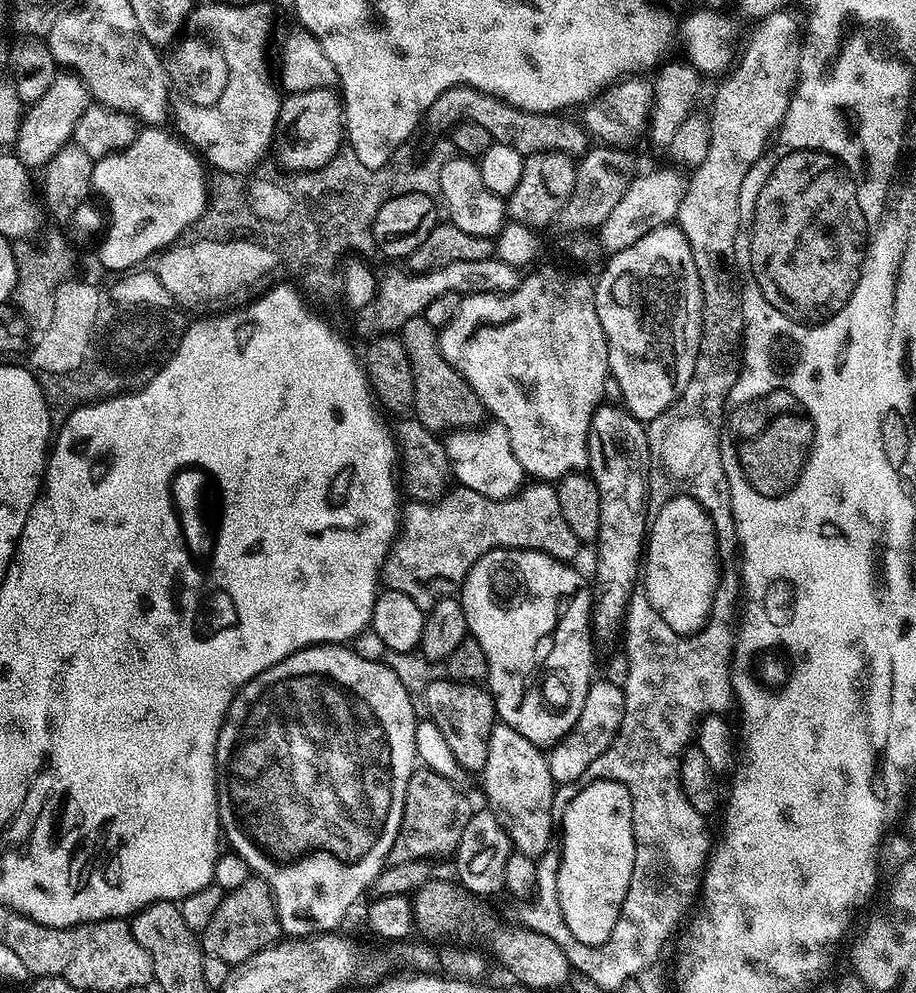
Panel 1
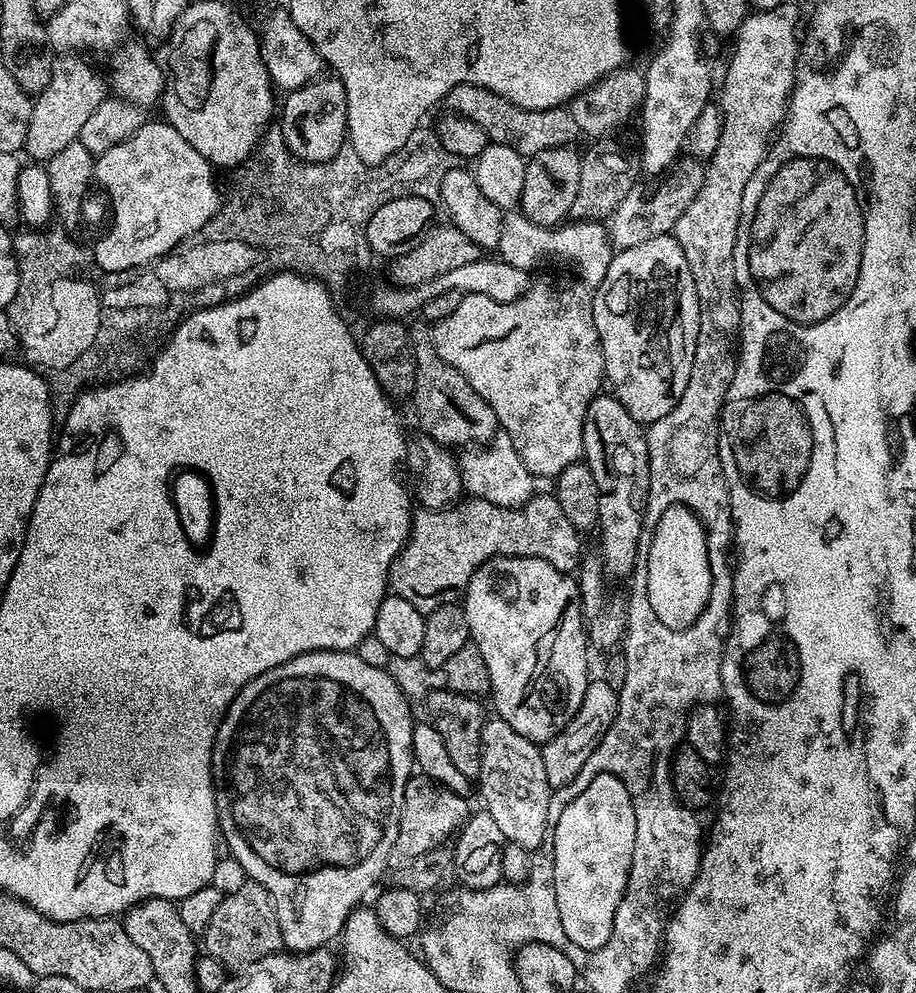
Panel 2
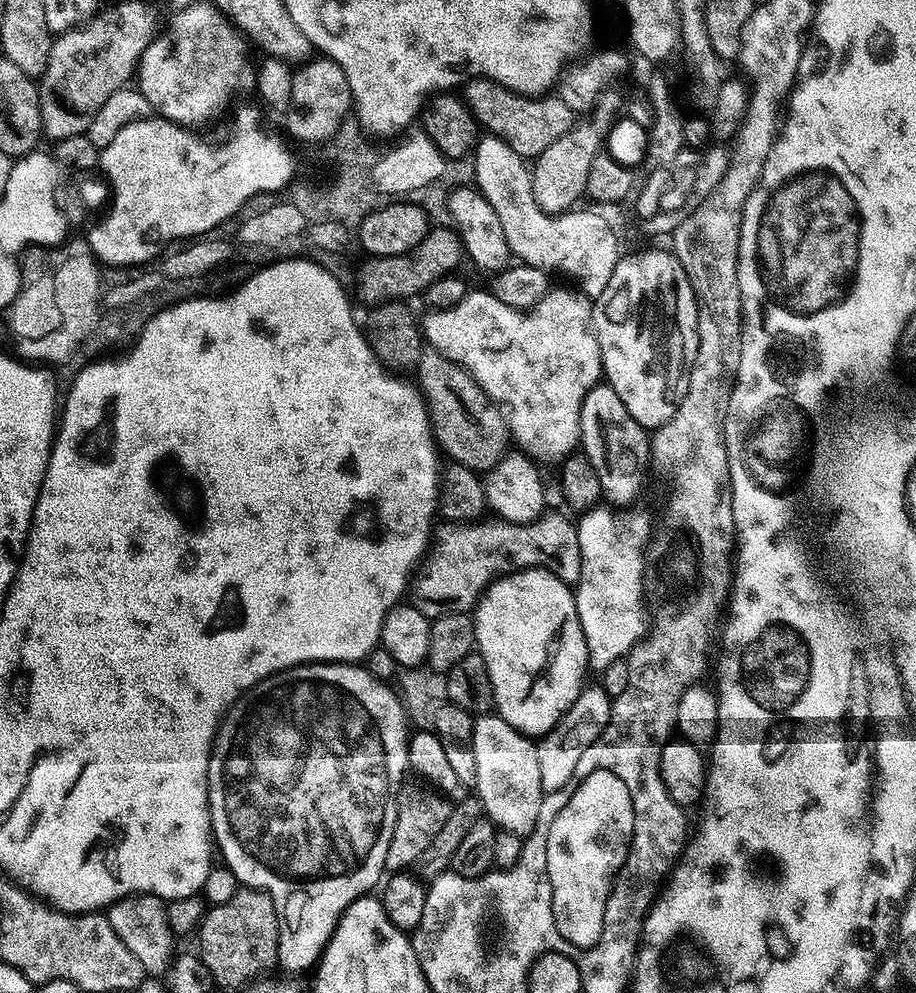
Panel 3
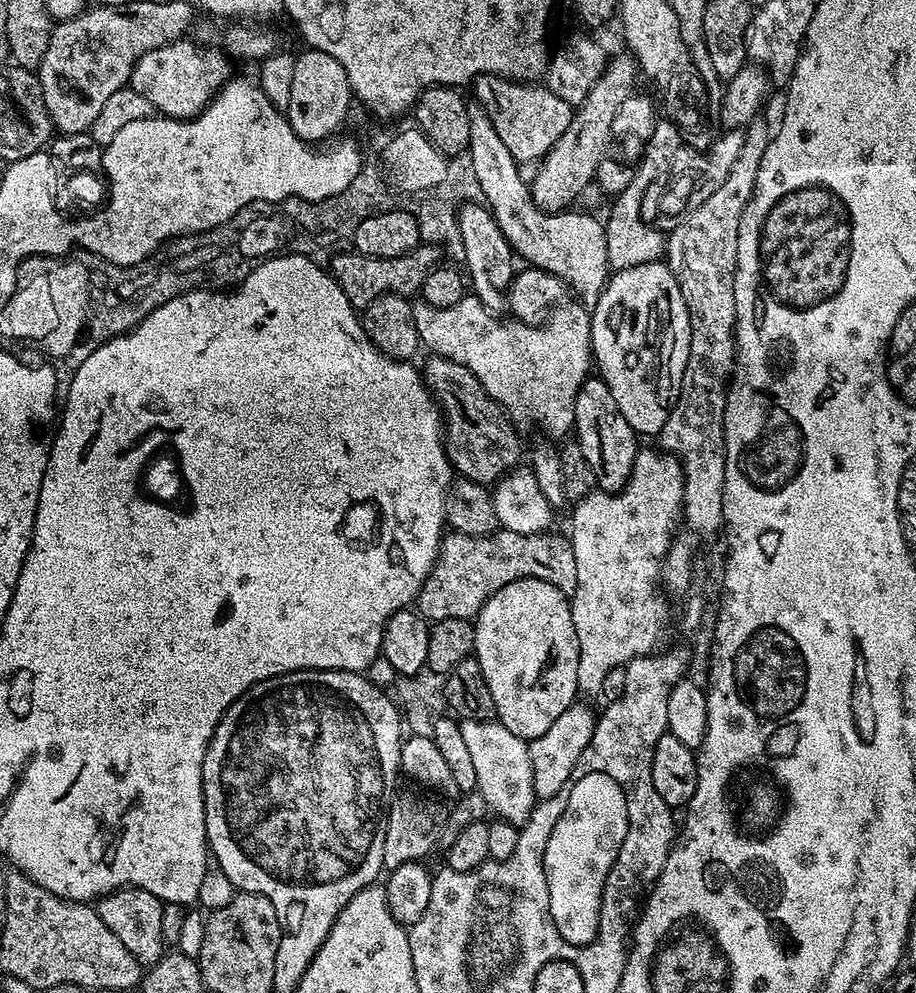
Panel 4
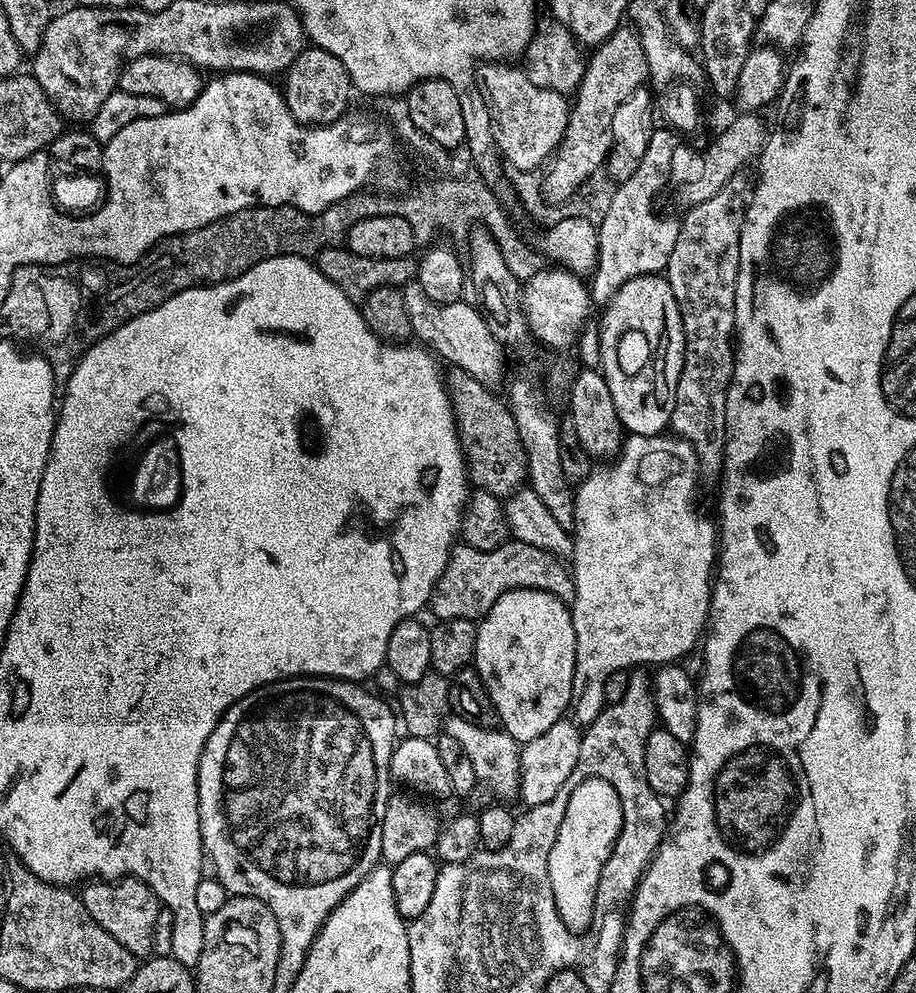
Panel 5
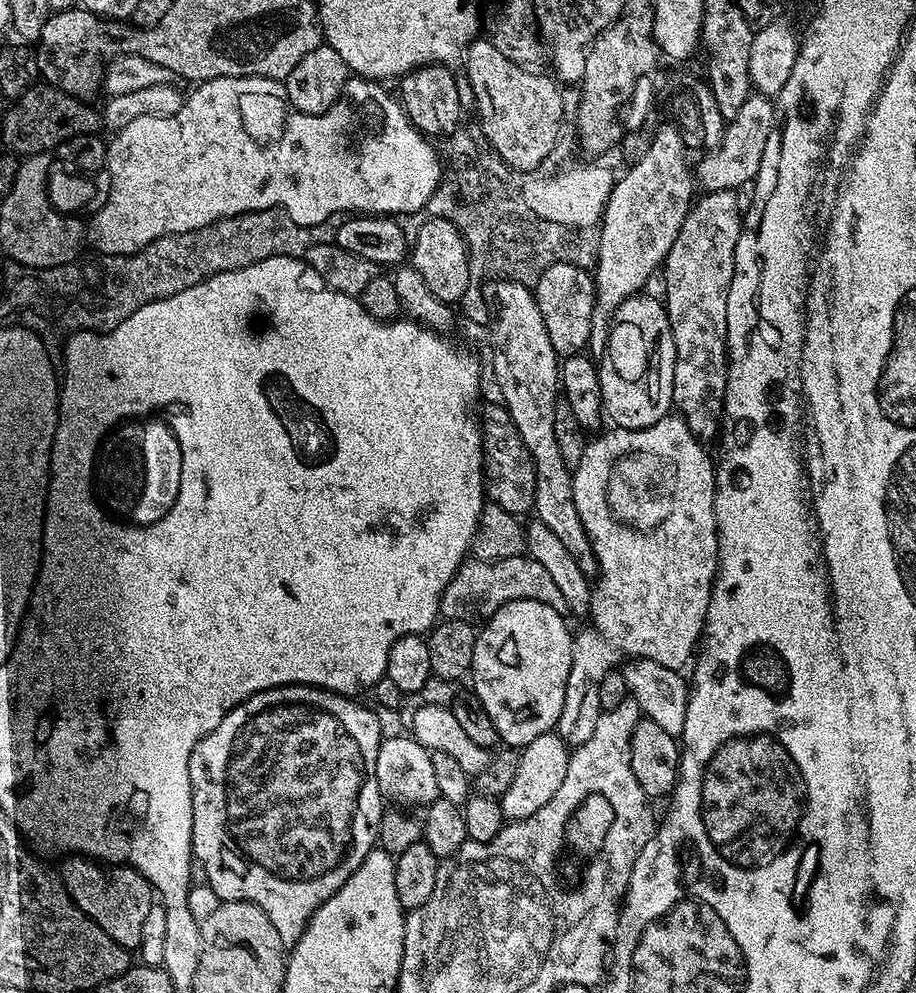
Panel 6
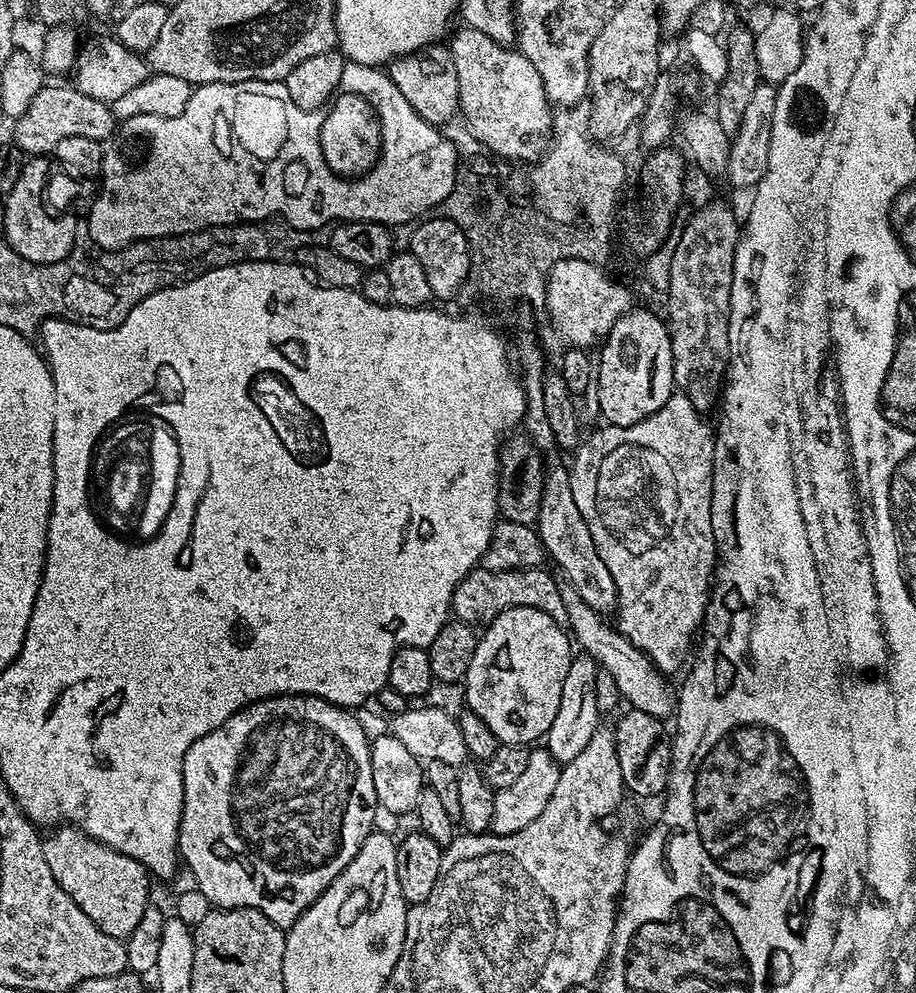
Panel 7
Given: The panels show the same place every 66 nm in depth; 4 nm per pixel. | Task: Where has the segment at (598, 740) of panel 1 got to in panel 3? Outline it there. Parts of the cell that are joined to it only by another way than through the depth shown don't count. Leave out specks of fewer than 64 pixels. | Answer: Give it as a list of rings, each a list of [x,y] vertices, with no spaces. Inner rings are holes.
[[[585,686],[580,689],[578,698],[570,710],[560,719],[547,734],[535,741],[538,754],[538,770],[542,774],[542,786],[545,793],[560,794],[566,782],[570,782],[574,774],[574,766],[578,766],[578,758],[586,754],[586,750],[602,734],[602,730],[610,722],[613,699],[601,686]]]

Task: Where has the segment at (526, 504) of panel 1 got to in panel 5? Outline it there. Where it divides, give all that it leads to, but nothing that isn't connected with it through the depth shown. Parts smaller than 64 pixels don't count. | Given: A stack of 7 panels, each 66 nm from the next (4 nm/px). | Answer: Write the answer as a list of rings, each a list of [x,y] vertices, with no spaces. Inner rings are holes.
[[[509,539],[508,543],[498,546],[494,550],[474,550],[470,545],[460,542],[455,545],[446,562],[446,570],[436,580],[436,588],[432,591],[430,609],[436,615],[437,621],[442,620],[471,620],[479,621],[492,609],[494,602],[502,598],[515,588],[533,588],[534,590],[546,590],[550,594],[558,597],[563,604],[571,605],[574,594],[576,593],[576,582],[572,579],[572,573],[567,567],[564,568],[559,559],[546,550],[539,549],[537,546],[524,545],[523,542]]]

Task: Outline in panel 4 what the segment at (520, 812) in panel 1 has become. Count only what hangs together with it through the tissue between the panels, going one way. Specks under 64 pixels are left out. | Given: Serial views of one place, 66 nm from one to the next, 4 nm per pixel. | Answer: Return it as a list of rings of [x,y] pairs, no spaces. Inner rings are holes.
[[[495,719],[470,720],[463,729],[466,746],[470,746],[470,758],[474,758],[476,788],[486,798],[489,809],[501,820],[524,825],[538,803],[528,744],[521,736],[510,734],[510,730]]]

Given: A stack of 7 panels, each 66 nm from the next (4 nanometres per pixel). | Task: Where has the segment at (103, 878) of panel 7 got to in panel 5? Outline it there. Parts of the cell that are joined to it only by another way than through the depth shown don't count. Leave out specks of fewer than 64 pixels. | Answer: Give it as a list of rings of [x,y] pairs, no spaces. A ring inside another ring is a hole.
[[[121,876],[114,880],[93,879],[83,885],[84,892],[79,897],[84,908],[110,934],[110,938],[118,938],[126,950],[130,950],[138,958],[144,958],[152,952],[154,942],[154,922],[158,922],[158,914],[162,907],[160,900],[146,886],[146,882],[135,880],[132,876]]]

